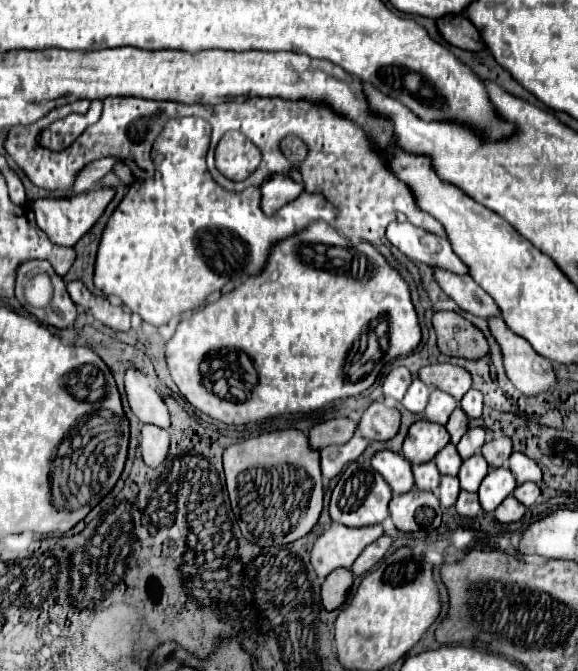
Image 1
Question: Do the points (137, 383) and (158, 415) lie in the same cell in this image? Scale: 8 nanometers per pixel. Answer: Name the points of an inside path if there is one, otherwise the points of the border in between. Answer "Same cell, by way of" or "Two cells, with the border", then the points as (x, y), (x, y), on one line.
Same cell, by way of (150, 399)

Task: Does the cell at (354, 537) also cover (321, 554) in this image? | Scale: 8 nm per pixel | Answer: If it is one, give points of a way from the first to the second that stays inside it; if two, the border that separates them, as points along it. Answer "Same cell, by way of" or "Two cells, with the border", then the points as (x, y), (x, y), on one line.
Same cell, by way of (337, 546)

